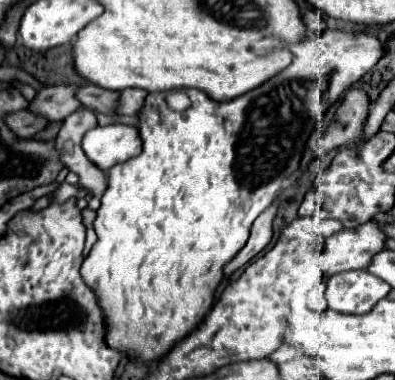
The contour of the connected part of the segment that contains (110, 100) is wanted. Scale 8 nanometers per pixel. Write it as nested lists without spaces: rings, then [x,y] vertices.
[[[79,85],[75,97],[77,97],[85,107],[91,107],[91,109],[97,109],[97,111],[101,111],[101,113],[113,115],[113,109],[115,109],[115,105],[117,105],[119,93],[117,93],[117,91],[101,89],[101,87],[97,87],[97,85]]]

